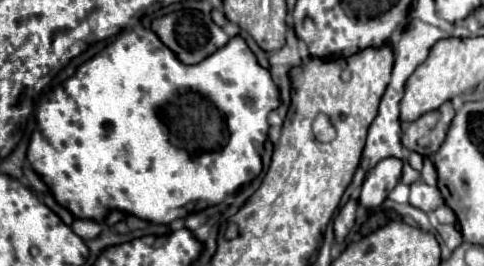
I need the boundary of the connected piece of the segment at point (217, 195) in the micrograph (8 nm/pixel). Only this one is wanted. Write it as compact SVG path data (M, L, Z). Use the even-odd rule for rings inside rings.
M150 29L124 31L110 41L104 51L78 67L72 77L40 97L28 161L50 187L54 199L76 219L102 223L108 211L116 209L152 223L168 225L222 203L228 195L234 195L236 189L260 175L262 161L258 161L258 157L268 137L268 113L278 105L278 87L270 71L256 63L242 35L232 37L228 45L206 57L206 61L184 65ZM184 89L198 93L198 127L202 127L198 129L198 157L172 145L166 125L158 117L158 109Z

